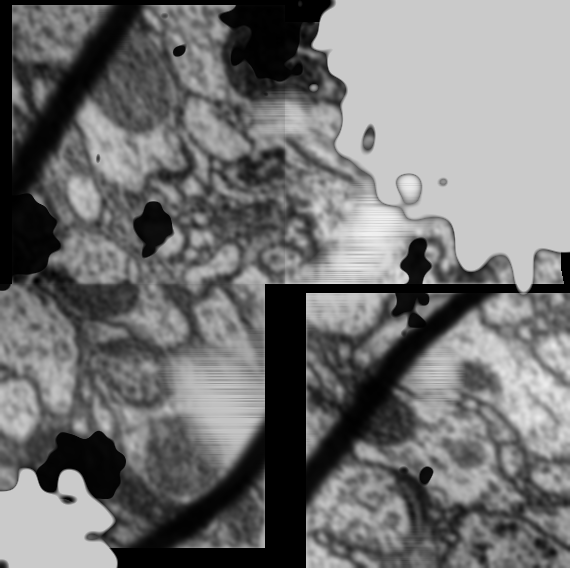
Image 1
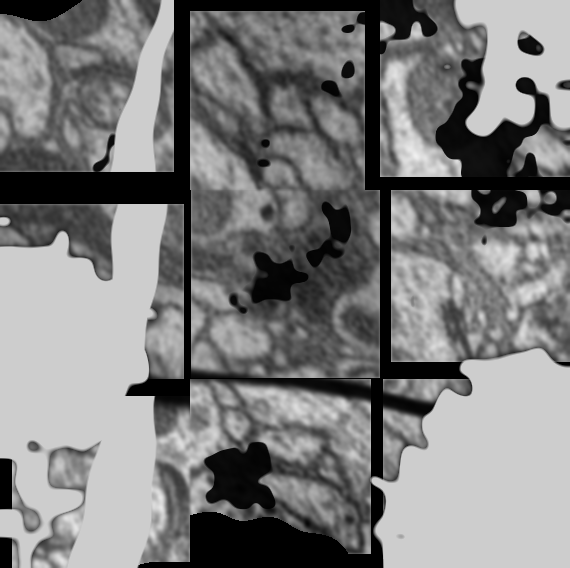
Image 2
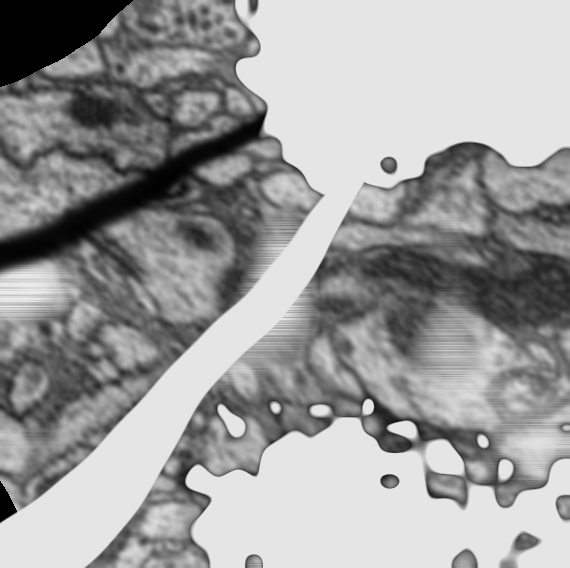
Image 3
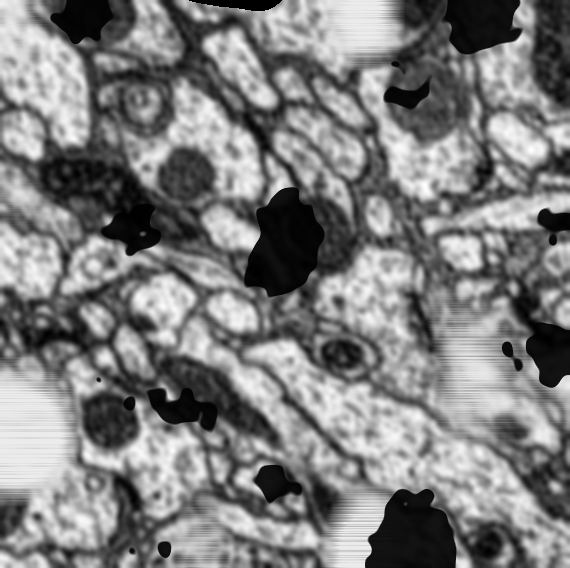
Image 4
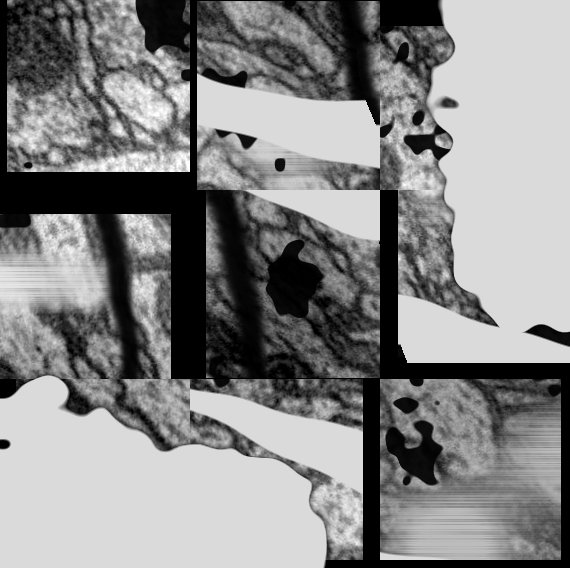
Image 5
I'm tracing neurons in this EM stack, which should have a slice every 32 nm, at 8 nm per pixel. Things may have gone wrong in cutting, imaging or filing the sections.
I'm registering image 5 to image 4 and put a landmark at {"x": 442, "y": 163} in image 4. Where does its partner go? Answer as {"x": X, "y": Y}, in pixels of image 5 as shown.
{"x": 49, "y": 116}

